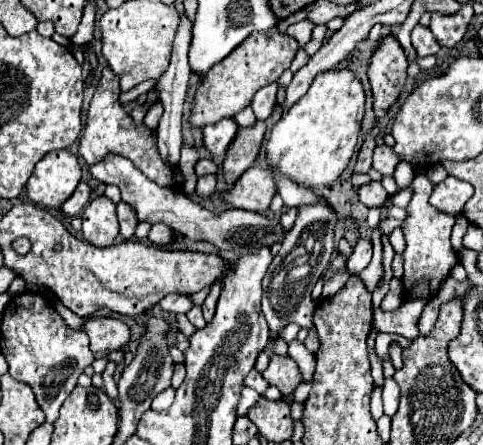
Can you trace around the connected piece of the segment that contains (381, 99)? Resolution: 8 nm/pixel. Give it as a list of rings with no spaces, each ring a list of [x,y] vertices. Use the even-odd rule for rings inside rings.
[[[394,35],[380,39],[378,49],[370,57],[368,79],[374,97],[374,115],[384,119],[390,105],[398,99],[406,81],[408,59]]]

